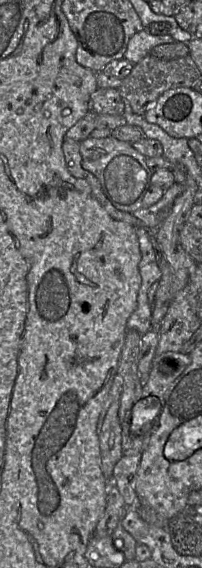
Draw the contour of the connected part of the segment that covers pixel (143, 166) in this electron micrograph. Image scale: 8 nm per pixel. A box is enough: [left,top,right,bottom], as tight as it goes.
[80,136,153,213]

